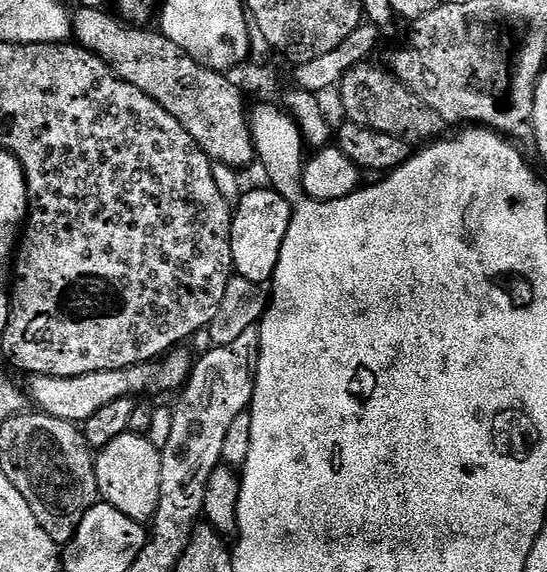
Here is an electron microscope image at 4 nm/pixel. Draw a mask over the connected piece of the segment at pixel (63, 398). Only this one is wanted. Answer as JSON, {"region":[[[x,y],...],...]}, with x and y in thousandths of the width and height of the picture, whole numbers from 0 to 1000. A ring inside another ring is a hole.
{"region":[[[340,610],[305,614],[302,621],[271,635],[241,638],[227,645],[190,645],[183,652],[157,652],[146,659],[110,663],[106,659],[80,659],[79,656],[53,657],[44,670],[51,685],[51,698],[62,705],[71,720],[80,726],[101,726],[126,740],[144,743],[157,740],[168,722],[192,715],[205,701],[260,694],[269,684],[274,691],[289,691],[294,684],[331,685],[347,663],[347,649],[358,633],[356,622],[346,621]]]}

